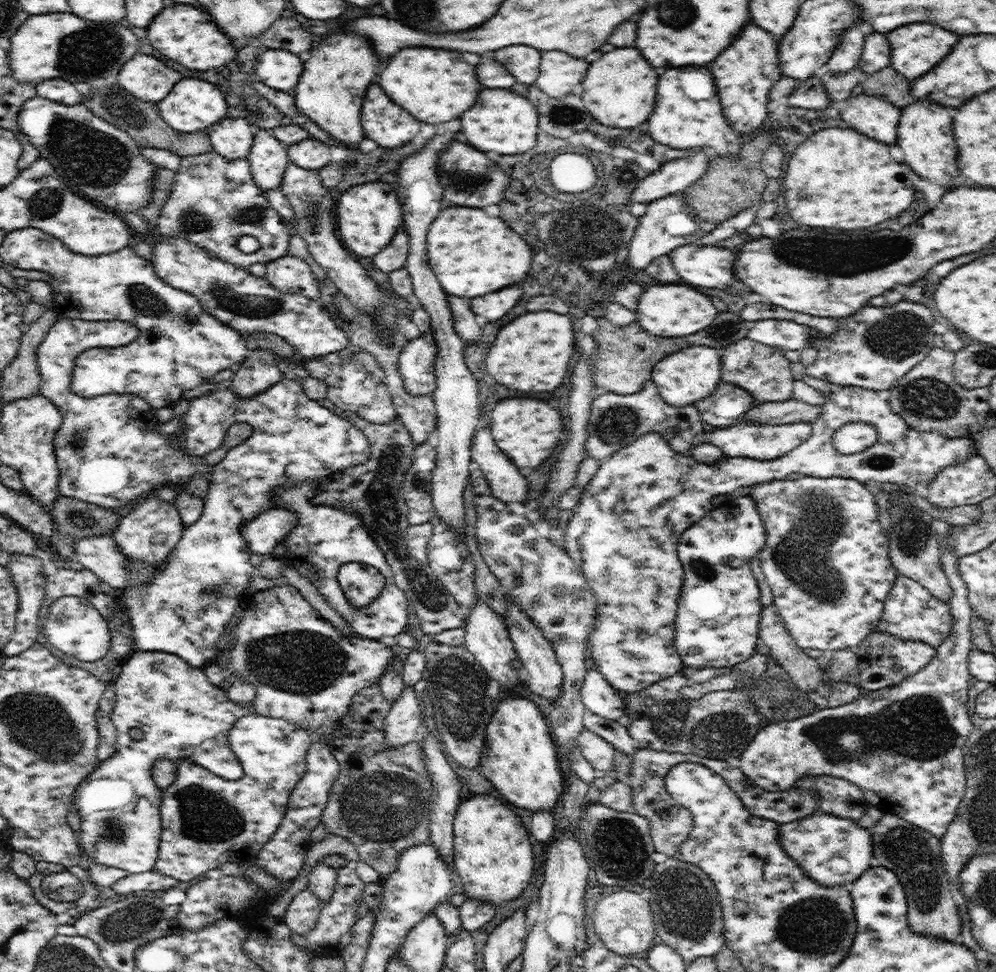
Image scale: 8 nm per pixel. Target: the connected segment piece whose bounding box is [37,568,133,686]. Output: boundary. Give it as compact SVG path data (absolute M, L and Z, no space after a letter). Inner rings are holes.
M59 568L54 575L45 576L44 590L46 590L46 595L44 595L44 601L42 602L42 607L40 607L40 613L38 614L37 626L39 627L39 634L37 641L40 644L43 644L45 648L48 648L52 655L55 655L60 660L64 660L68 666L82 666L82 668L84 668L84 670L88 670L88 672L96 672L96 678L100 678L102 682L106 683L106 686L112 685L117 681L118 676L120 676L122 666L124 666L124 664L126 664L126 662L131 658L130 651L132 651L133 646L133 636L132 630L130 630L128 608L126 608L122 596L123 590L108 586L106 582L101 581L100 578L98 578L91 570L86 568L81 570ZM67 595L78 596L79 598L90 600L90 603L97 611L97 616L110 630L111 648L108 650L106 656L104 656L104 658L100 658L100 661L98 662L80 662L78 658L72 658L72 656L57 650L55 646L51 642L48 642L48 639L44 637L43 627L44 622L48 617L50 605L58 600L58 598Z

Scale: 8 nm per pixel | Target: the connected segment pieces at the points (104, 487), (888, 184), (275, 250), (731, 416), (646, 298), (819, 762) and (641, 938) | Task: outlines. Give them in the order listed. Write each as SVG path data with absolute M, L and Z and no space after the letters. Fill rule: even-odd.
M57 317L54 326L37 350L37 366L40 369L41 384L39 395L53 402L63 414L63 421L54 437L57 465L60 471L59 494L65 497L112 509L128 504L131 500L146 498L162 486L180 489L198 473L211 473L212 465L205 463L205 456L193 456L183 448L182 442L175 442L171 434L168 438L158 433L161 424L146 400L130 393L111 393L84 398L72 391L73 368L81 352L95 347L118 347L129 345L137 336L136 325L124 321L85 321L77 318Z
M830 128L830 130L820 130L816 136L810 136L806 142L802 142L802 144L796 148L794 156L791 156L790 160L786 162L784 174L781 177L781 182L784 182L784 188L782 188L781 184L780 192L786 196L786 202L788 202L788 208L790 208L790 216L792 216L792 210L794 210L794 220L800 222L800 224L804 224L804 226L824 226L824 228L836 226L836 228L842 228L842 230L854 230L854 228L870 228L870 226L874 226L874 224L880 224L880 222L884 222L884 220L888 220L888 218L894 218L894 216L902 214L902 212L912 204L916 190L914 190L914 186L904 178L902 166L890 156L888 150L890 150L890 148L884 146L882 142L876 142L876 140L872 140L872 138L856 132L856 130L852 130L852 128Z
M216 152L181 157L180 168L174 172L174 186L168 200L162 206L156 231L164 237L179 236L200 246L212 258L248 268L254 263L276 260L288 253L292 225L284 220L265 197L265 191L252 180L251 164L246 159L230 160Z
M721 380L711 396L704 398L702 402L695 405L704 423L714 426L716 429L723 429L740 423L745 418L745 414L758 404L758 402L754 402L754 398L750 396L748 391Z
M664 283L658 284L658 286L650 286L640 302L638 302L638 310L636 310L636 316L638 316L638 322L640 326L654 334L654 336L668 336L668 338L674 338L674 336L688 336L688 334L694 334L706 326L712 324L712 320L716 318L716 308L712 306L712 302L708 300L708 296L700 294L698 290L694 290L692 286L680 286L680 284Z
M944 545L942 550L943 556L941 556L941 565L944 574L949 578L950 587L952 587L952 598L948 600L952 616L952 629L950 634L946 637L946 640L941 642L940 646L937 646L936 655L932 660L930 660L930 664L926 664L926 666L918 672L907 676L906 680L900 682L900 684L897 684L896 686L887 686L886 688L878 690L863 689L860 696L858 696L854 702L849 702L848 704L837 706L836 708L827 707L820 711L816 711L815 713L802 716L802 718L796 718L796 720L790 720L789 722L788 720L784 720L783 722L770 724L769 726L766 726L766 728L761 728L761 730L759 730L755 735L754 740L748 745L748 748L741 754L740 770L748 779L753 780L756 786L767 791L782 791L792 789L800 779L805 779L806 777L828 776L843 778L844 780L850 781L852 784L858 786L859 789L862 789L867 802L871 806L880 808L884 815L895 814L896 816L903 818L905 821L919 826L921 829L928 830L928 832L931 832L939 839L944 836L948 825L952 820L954 820L954 818L956 818L959 804L965 795L967 787L963 763L963 746L966 739L972 733L972 729L974 729L967 709L967 700L970 687L973 683L973 678L970 674L968 664L969 655L975 648L970 632L971 621L973 620L975 613L970 607L970 602L968 602L968 588L966 588L960 571L957 569L960 556L958 556L957 552L948 545Z
M620 890L608 895L596 905L593 925L599 940L612 952L628 956L638 952L648 952L656 943L658 934L653 921L650 903L637 892Z

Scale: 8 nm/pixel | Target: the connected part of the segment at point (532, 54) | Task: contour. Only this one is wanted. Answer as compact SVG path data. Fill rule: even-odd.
M508 46L494 52L494 58L508 68L508 72L522 84L532 84L537 79L541 52L532 46Z

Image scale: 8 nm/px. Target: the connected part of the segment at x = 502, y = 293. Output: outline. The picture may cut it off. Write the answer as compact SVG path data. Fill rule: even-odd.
M512 286L508 290L498 290L492 294L484 294L480 298L472 298L472 310L476 316L484 316L488 320L498 320L506 312L510 312L522 296L520 286Z

